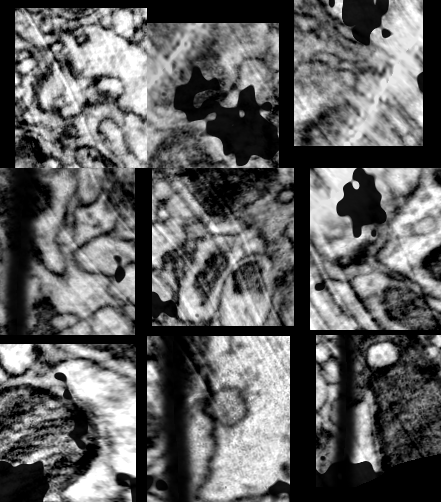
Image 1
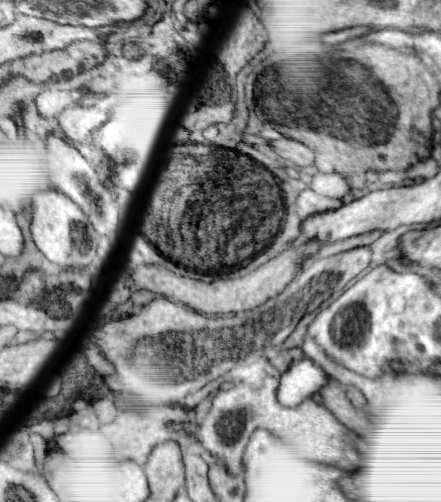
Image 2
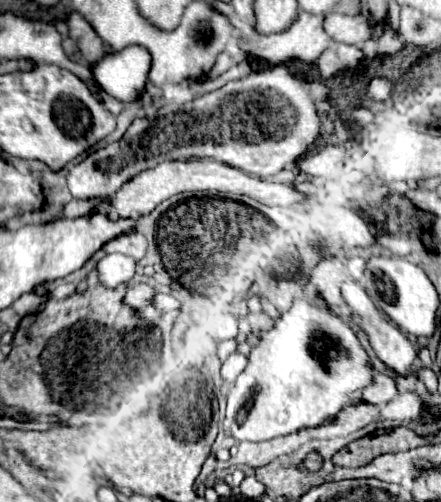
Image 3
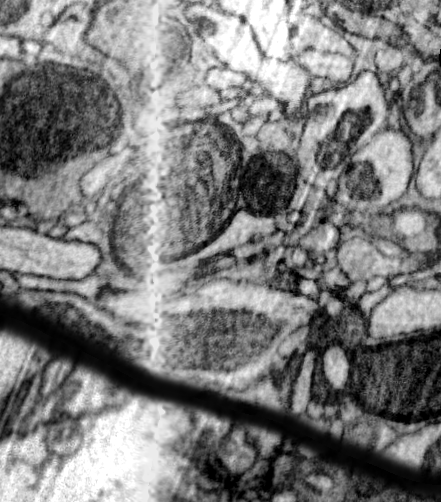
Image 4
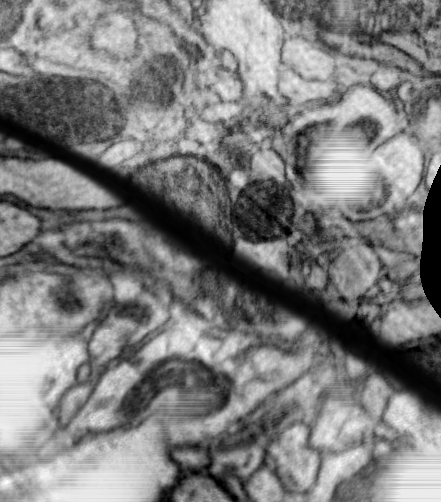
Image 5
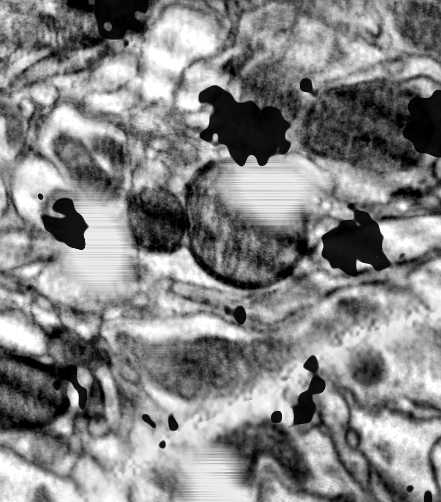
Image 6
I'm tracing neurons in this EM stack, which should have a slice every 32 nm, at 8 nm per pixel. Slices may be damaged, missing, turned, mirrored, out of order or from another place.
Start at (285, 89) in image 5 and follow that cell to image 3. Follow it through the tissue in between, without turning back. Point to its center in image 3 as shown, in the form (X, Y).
(383, 390)

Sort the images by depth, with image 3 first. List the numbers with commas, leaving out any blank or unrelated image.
3, 2, 1, 4, 6, 5

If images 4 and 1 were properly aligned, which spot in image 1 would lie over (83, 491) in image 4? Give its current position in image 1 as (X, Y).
(282, 412)

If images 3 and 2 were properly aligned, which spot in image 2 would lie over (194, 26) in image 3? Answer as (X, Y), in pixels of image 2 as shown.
(236, 433)

